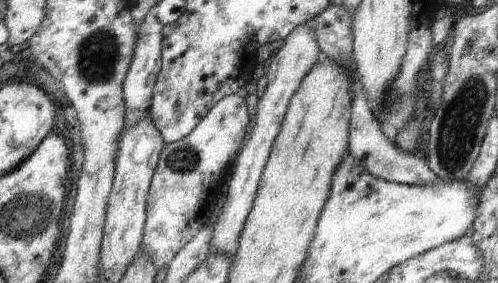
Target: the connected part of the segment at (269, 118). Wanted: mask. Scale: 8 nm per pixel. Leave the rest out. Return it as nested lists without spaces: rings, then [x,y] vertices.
[[[311,19],[305,24],[297,26],[284,40],[285,44],[276,50],[275,55],[270,58],[269,66],[266,67],[267,88],[258,100],[255,126],[251,132],[251,138],[247,143],[243,143],[229,169],[227,199],[223,205],[223,212],[219,215],[217,223],[214,224],[210,240],[211,252],[234,255],[238,249],[240,232],[243,230],[247,215],[251,212],[259,188],[259,180],[261,180],[264,166],[267,164],[273,141],[279,134],[291,97],[299,90],[301,81],[318,61],[318,56],[321,54],[316,34],[312,29],[313,21]]]

